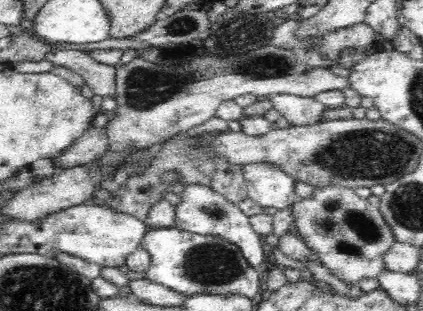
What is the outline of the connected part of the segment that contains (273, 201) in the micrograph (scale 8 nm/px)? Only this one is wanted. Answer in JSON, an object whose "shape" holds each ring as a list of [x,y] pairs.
{"shape":[[[246,163],[243,175],[247,197],[262,208],[291,208],[298,197],[294,190],[295,180],[275,164]]]}

